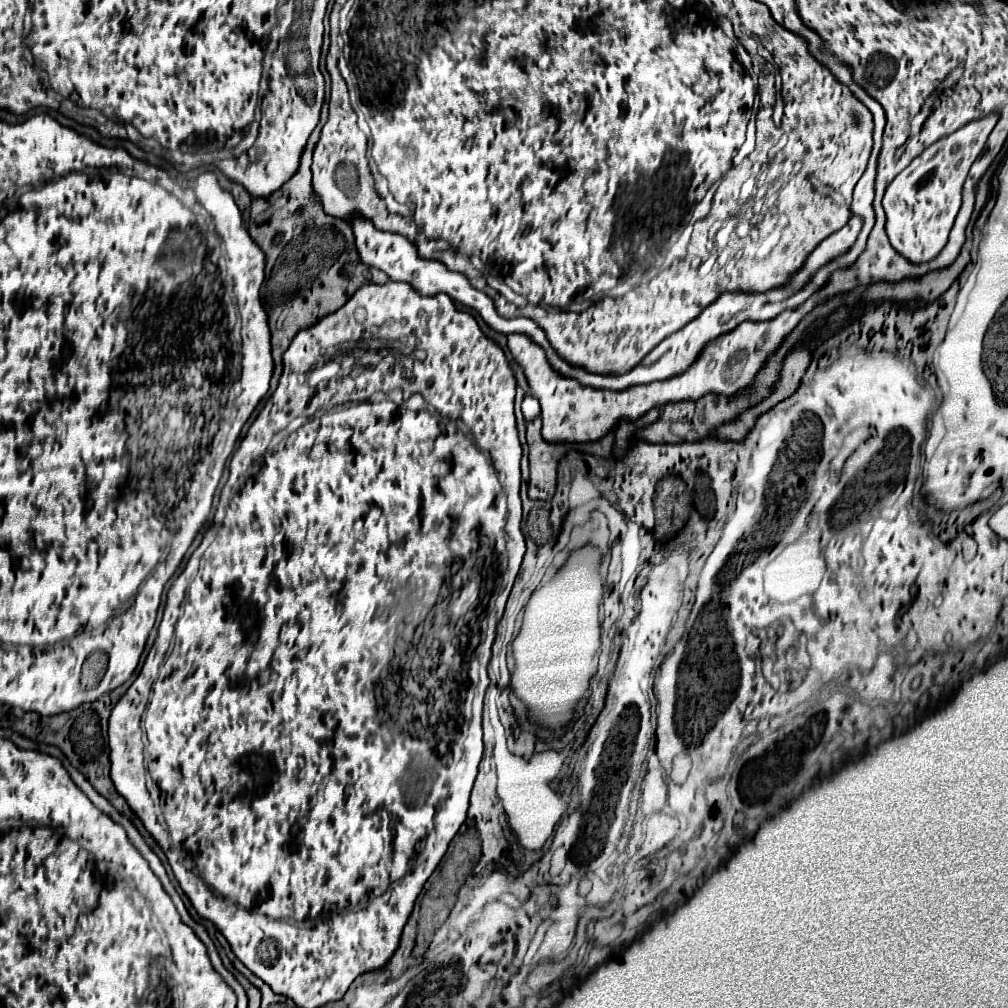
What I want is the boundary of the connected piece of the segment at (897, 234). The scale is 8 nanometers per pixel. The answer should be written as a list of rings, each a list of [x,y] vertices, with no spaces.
[[[987,115],[967,123],[949,137],[939,139],[929,149],[925,149],[907,169],[903,169],[887,187],[883,197],[883,209],[887,213],[887,235],[891,245],[911,263],[933,259],[947,243],[947,235],[959,211],[961,187],[969,167],[981,155],[989,131],[995,127],[995,123],[997,115]]]

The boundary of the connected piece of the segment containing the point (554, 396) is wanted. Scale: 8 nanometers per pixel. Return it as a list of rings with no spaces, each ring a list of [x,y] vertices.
[[[813,293],[799,307],[785,309],[771,321],[743,321],[735,329],[731,329],[725,335],[719,335],[717,339],[707,343],[705,349],[695,357],[695,361],[683,373],[673,375],[663,381],[631,385],[623,391],[585,387],[585,385],[577,383],[577,379],[565,377],[565,375],[553,371],[553,367],[549,365],[549,361],[545,357],[543,347],[533,343],[527,335],[521,335],[521,333],[507,335],[507,347],[509,347],[511,355],[515,357],[515,361],[523,367],[529,389],[541,405],[543,437],[551,443],[555,443],[555,441],[579,441],[579,443],[597,441],[609,429],[613,429],[621,417],[635,421],[637,417],[641,417],[645,411],[649,411],[655,405],[665,405],[665,403],[683,401],[683,399],[699,399],[709,391],[733,395],[735,391],[751,385],[761,363],[769,357],[771,351],[777,349],[777,345],[799,323],[799,319],[803,319],[815,307],[815,299],[817,299],[817,293]]]

